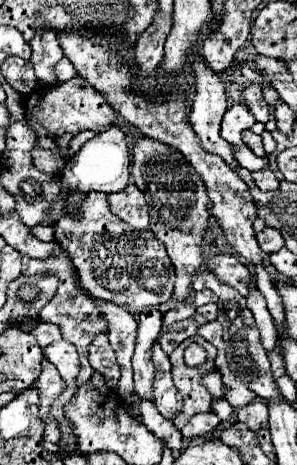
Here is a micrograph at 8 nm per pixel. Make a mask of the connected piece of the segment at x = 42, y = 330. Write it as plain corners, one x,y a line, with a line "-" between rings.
38,323
38,327
34,329
34,331
30,331
36,339
38,339
38,343
42,345
42,349
46,347
46,345
50,345
52,341
56,341
56,339
60,339
60,329
58,329
58,325
50,325
50,323

